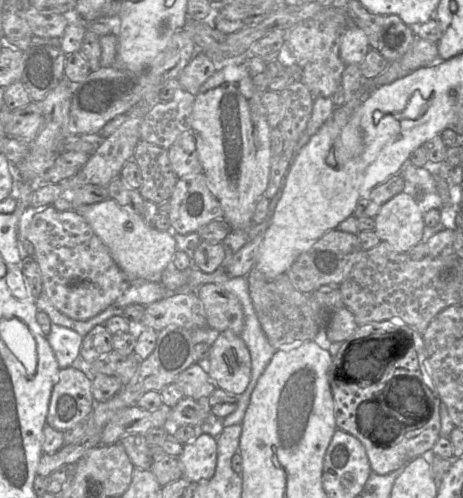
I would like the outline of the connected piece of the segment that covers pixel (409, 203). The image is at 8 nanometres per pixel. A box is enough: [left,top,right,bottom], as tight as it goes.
[374,191,423,253]

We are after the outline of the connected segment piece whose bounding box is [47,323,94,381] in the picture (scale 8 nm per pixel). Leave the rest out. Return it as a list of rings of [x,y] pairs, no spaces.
[[[51,323],[47,340],[55,354],[60,368],[73,367],[82,371],[91,381],[94,375],[88,364],[80,355],[83,337],[76,331]]]

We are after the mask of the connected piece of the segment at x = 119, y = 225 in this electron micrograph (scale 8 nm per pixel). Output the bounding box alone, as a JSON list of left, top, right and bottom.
[69,198,177,282]

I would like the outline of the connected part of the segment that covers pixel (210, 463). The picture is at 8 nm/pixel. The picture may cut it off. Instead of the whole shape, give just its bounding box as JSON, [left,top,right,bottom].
[179,433,217,482]

